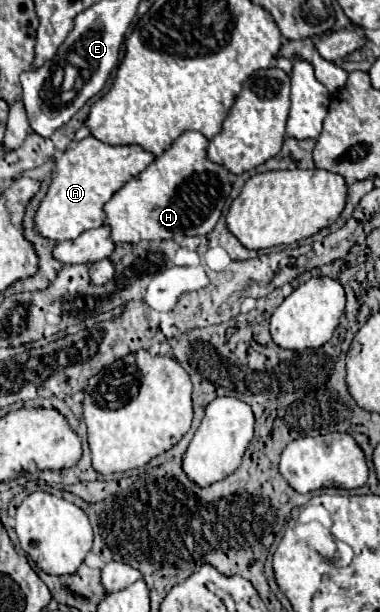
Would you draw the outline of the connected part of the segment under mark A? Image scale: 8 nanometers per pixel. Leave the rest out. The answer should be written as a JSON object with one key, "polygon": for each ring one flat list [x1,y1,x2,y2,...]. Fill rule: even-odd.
{"polygon":[[89,136,81,142,69,146,57,160,55,160,55,178,49,186,47,196,43,198,37,216,35,228,41,236,51,240,71,240,77,238,81,232,99,228,105,224,105,202,131,178,141,174,157,156,137,148,135,144,129,146,109,146,101,144,101,140]]}

